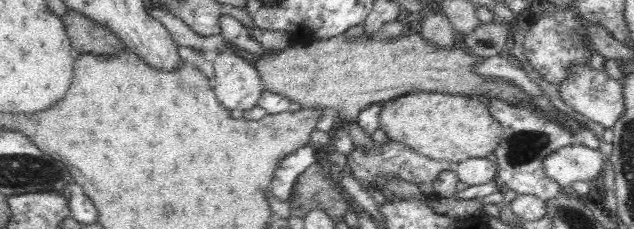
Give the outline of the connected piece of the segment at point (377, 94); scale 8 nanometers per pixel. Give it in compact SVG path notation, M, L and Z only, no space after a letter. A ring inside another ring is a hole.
M412 33L410 36L401 36L397 41L384 42L383 40L366 40L362 38L349 39L344 35L334 38L312 41L308 45L284 48L284 50L265 49L264 54L257 56L252 64L260 75L263 90L287 96L291 102L301 104L302 109L322 110L334 108L338 110L339 120L344 125L360 119L360 113L368 105L385 103L399 96L415 93L416 91L435 92L442 94L464 95L465 97L479 96L485 99L493 94L500 100L507 102L529 102L526 95L516 89L514 85L500 80L490 82L482 81L480 74L472 71L472 66L478 59L474 54L456 47L444 49L426 42L420 33Z

